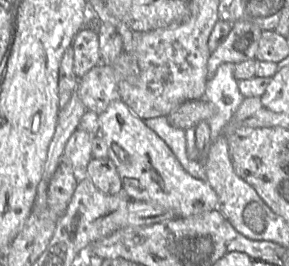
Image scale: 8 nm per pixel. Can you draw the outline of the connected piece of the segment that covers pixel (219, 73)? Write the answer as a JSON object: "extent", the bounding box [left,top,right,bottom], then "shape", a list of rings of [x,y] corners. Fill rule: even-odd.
{"extent":[204,63,244,135],"shape":[[[222,63],[206,84],[204,99],[215,106],[215,114],[208,120],[213,130],[222,135],[222,130],[244,100],[234,78],[232,63]]]}

